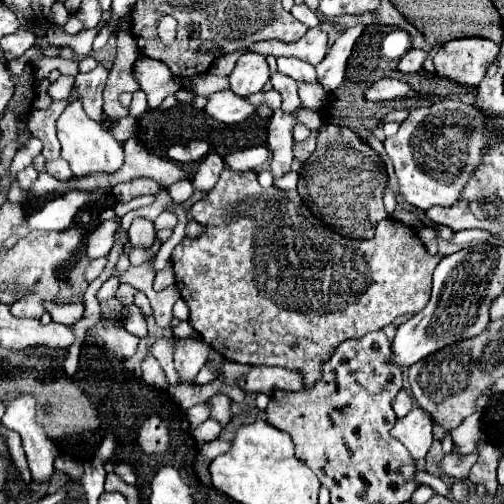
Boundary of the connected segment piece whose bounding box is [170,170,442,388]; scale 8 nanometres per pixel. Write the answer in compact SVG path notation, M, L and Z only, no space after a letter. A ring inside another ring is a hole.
M222 170L218 184L212 188L212 192L198 204L194 204L188 210L188 216L192 220L196 220L206 226L206 234L202 234L200 238L188 240L184 238L172 252L172 266L174 266L174 274L176 274L176 286L184 298L184 302L190 308L190 326L200 332L202 340L206 344L210 344L212 348L216 348L216 352L220 352L226 360L232 362L240 362L240 364L252 364L252 366L282 366L282 368L290 368L290 370L304 370L308 372L308 382L306 388L310 388L322 374L322 364L334 354L336 346L348 338L360 338L368 332L374 330L382 330L384 326L392 324L394 318L404 316L404 314L416 314L420 312L428 300L430 300L430 288L432 288L432 272L438 266L438 262L442 260L440 254L432 256L426 252L424 244L420 242L420 238L416 236L416 232L412 228L408 228L406 224L400 224L398 220L382 220L376 224L376 236L370 240L354 240L354 238L344 238L336 232L328 232L328 226L322 224L318 218L314 218L314 214L304 206L302 198L296 192L282 192L278 188L262 188L256 180L254 172L234 172L234 170ZM250 198L250 214L242 214L242 212L234 212L234 208Z

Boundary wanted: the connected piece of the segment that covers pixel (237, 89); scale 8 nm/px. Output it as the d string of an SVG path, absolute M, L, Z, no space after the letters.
M246 52L234 66L230 74L230 88L234 94L246 98L250 94L256 94L264 88L264 84L270 78L268 62L262 54Z

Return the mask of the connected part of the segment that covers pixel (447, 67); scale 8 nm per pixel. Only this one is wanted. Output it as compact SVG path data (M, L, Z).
M458 38L442 44L434 56L436 74L450 78L458 84L478 86L488 70L488 64L496 60L500 46L486 38Z

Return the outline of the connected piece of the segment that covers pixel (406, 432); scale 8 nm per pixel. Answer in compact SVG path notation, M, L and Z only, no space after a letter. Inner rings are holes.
M414 408L408 416L396 420L390 434L408 448L414 460L422 460L426 458L434 442L432 428L434 428L432 418L424 410Z

